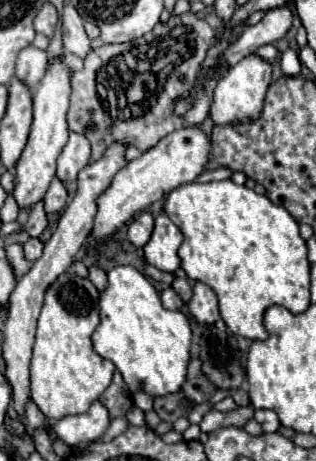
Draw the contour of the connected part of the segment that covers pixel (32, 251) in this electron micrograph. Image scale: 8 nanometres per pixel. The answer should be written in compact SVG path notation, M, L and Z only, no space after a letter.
M28 239L28 241L24 243L24 255L26 255L26 259L28 259L30 263L34 263L36 259L42 257L42 249L44 249L44 245L42 245L40 239Z

